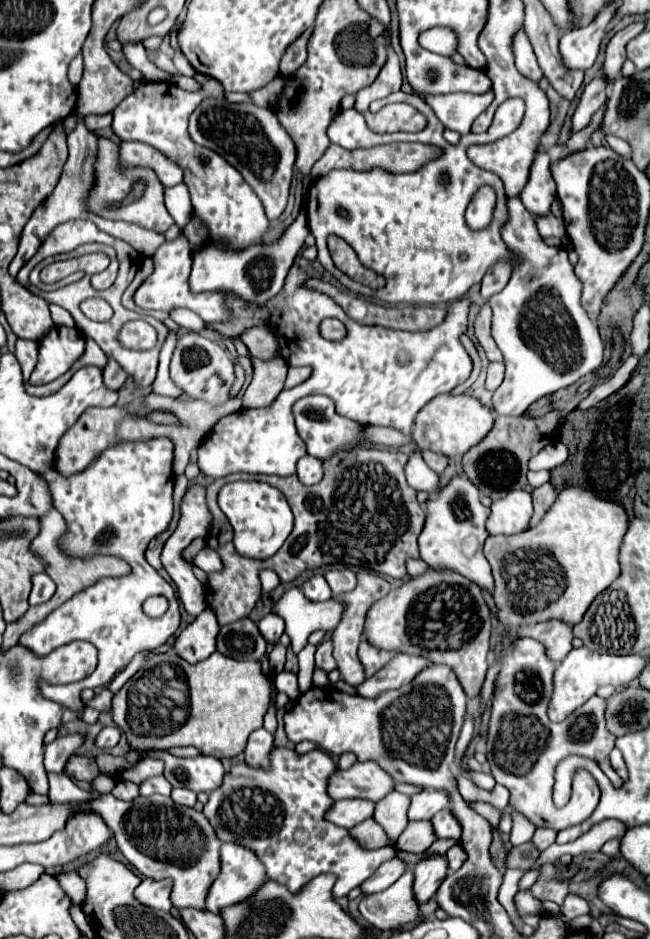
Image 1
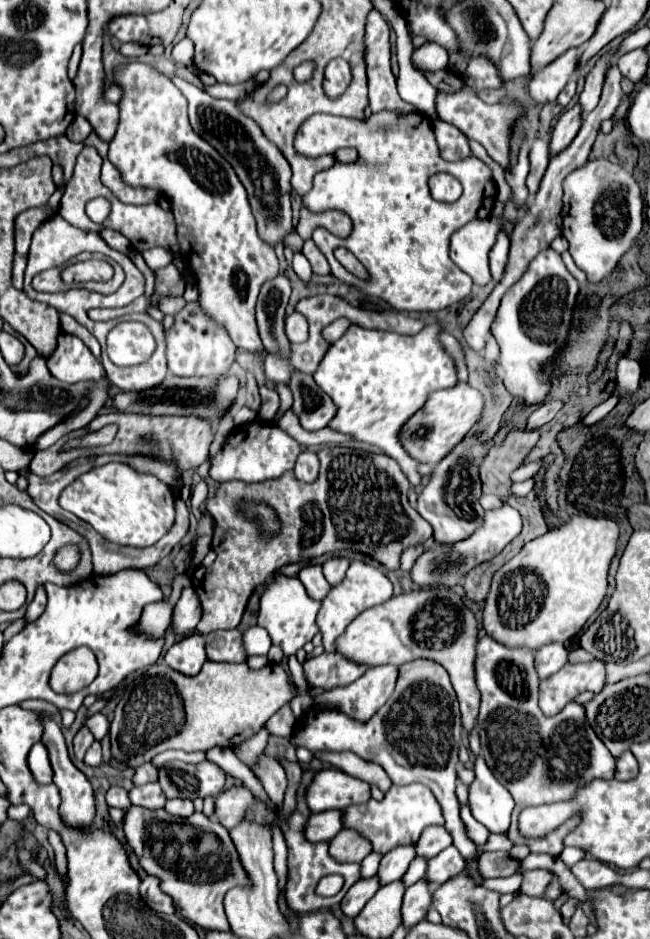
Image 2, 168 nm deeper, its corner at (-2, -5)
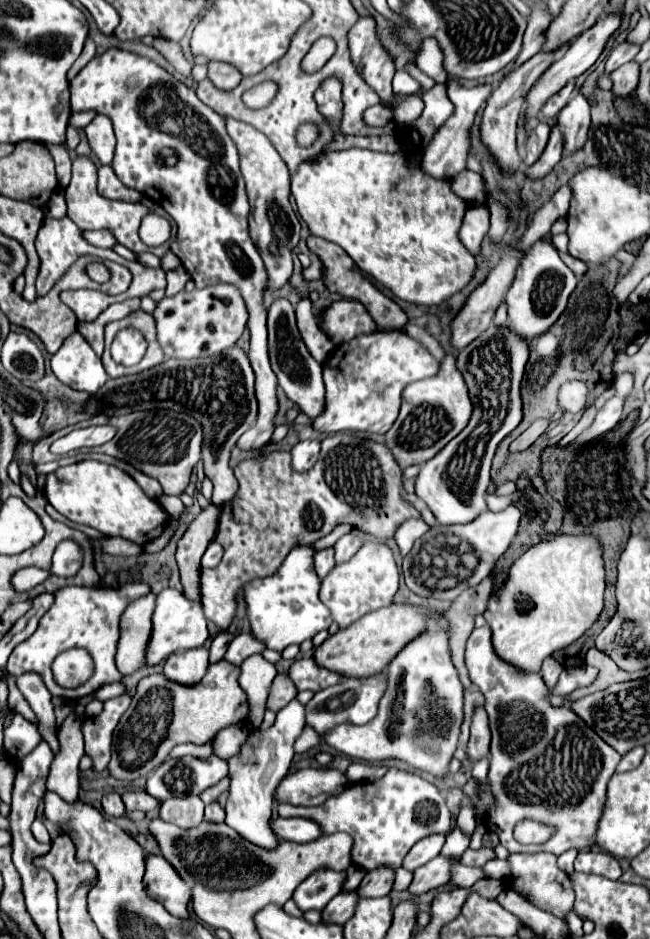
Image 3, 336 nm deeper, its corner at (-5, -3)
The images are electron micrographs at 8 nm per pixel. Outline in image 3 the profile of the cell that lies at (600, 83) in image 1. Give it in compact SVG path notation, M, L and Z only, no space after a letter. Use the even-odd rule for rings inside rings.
M555 124L551 128L551 136L549 136L549 144L543 152L543 156L539 158L539 162L535 162L531 168L527 168L527 174L531 178L543 178L545 174L549 174L553 170L553 166L561 160L563 156L563 146L565 146L565 138L563 132L559 128L559 124Z

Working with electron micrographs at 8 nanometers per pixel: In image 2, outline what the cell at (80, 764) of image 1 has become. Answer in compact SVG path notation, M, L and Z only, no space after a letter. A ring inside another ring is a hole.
M44 714L40 716L40 722L44 724L42 742L44 742L44 746L48 748L48 754L50 754L50 764L52 764L52 770L54 770L54 784L58 786L60 796L62 796L60 816L68 826L88 828L88 826L92 826L92 820L94 820L94 792L92 792L92 786L90 786L88 778L72 764L72 760L68 756L68 750L66 750L62 730L58 728L58 724L52 718L44 716Z

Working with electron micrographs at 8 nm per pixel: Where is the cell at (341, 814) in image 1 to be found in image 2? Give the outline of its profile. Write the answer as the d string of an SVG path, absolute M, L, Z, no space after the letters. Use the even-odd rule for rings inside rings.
M340 810L312 814L304 826L304 838L310 842L328 842L342 830L342 826Z

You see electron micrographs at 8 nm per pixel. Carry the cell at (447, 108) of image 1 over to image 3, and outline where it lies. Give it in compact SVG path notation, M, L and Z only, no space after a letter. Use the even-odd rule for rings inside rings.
M397 72L393 78L393 90L397 94L417 94L423 90L423 86L417 80L413 80L407 72Z

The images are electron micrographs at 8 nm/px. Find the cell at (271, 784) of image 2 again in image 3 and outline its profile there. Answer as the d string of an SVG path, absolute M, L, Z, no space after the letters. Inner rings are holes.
M389 768L389 772L375 782L363 782L363 784L351 784L347 790L335 798L329 798L323 806L291 806L281 804L279 816L301 816L301 818L313 818L321 824L323 834L333 832L347 832L353 840L353 864L369 870L375 870L379 866L399 868L405 854L413 848L415 842L419 842L425 836L443 832L449 832L449 810L445 806L445 796L439 792L435 784L421 778L419 774Z

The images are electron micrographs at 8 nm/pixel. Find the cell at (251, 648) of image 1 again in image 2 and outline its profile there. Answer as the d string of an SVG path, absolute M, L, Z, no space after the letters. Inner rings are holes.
M220 630L204 636L206 654L212 662L246 662L240 630Z

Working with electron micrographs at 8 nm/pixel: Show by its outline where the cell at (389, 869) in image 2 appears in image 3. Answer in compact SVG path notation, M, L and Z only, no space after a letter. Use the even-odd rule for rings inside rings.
M387 866L379 870L371 870L365 874L359 886L359 896L361 898L387 896L393 890L393 882L395 882L395 870L387 870Z

